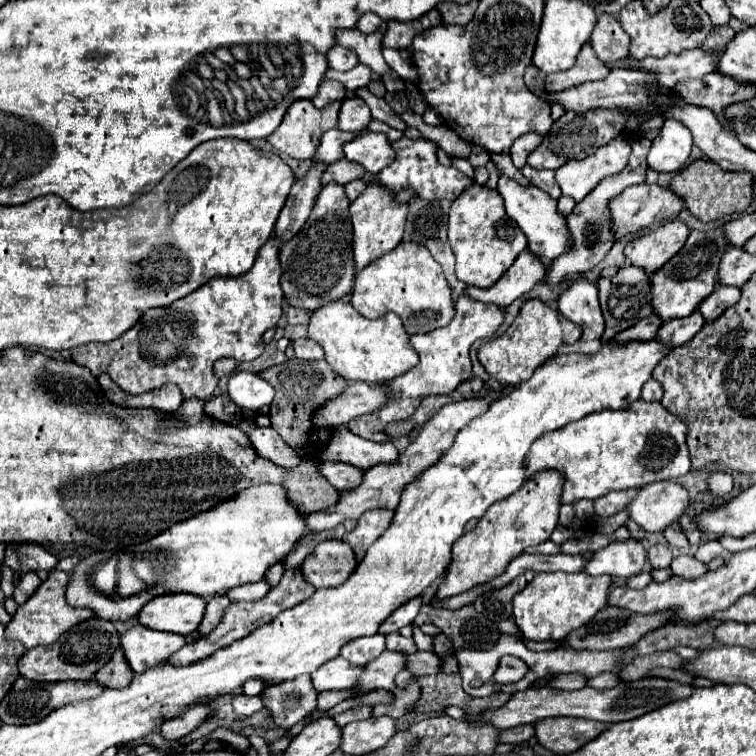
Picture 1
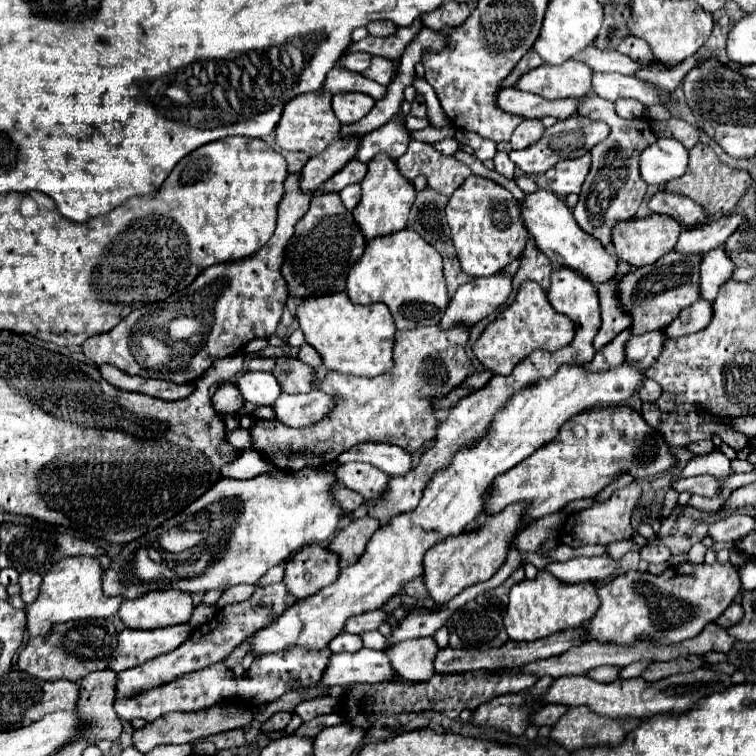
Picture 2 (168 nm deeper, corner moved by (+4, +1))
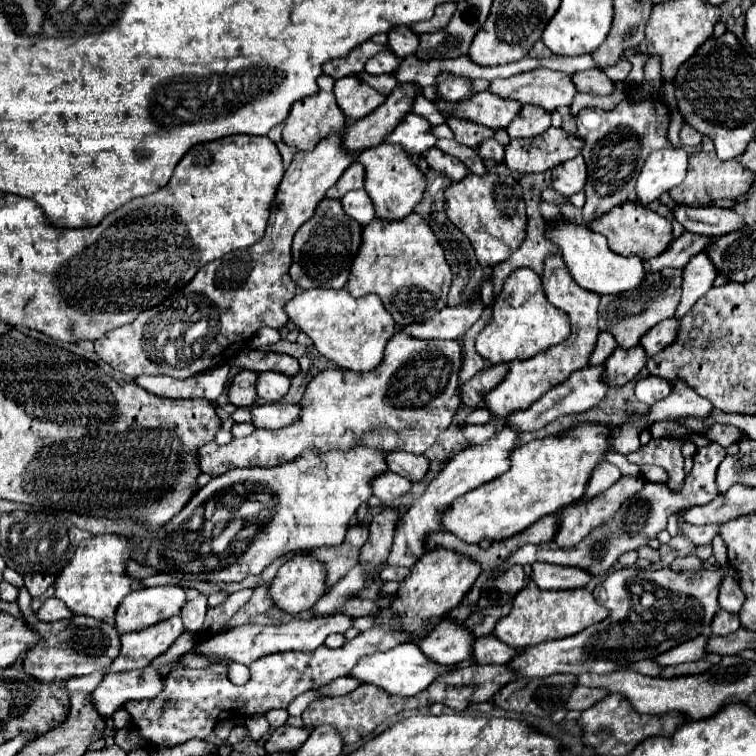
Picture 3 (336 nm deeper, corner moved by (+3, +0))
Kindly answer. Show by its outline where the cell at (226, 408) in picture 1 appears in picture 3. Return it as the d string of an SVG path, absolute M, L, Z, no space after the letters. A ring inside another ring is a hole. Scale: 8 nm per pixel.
M243 369L239 371L231 385L229 385L229 403L235 407L249 407L253 405L253 401L257 399L255 393L255 381L257 381L257 373Z

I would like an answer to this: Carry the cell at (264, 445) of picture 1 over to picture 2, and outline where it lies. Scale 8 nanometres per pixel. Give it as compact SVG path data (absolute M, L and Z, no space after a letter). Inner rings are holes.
M242 428L232 430L232 432L226 434L226 442L230 446L234 446L234 448L244 448L246 444L250 444L250 432L248 430L242 430Z

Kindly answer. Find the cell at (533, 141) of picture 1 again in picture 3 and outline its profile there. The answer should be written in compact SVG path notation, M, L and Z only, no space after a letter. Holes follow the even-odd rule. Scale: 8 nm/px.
M523 105L521 113L507 127L507 133L511 139L535 137L535 135L547 131L549 125L551 125L549 113L545 113L543 109L537 109L537 105Z

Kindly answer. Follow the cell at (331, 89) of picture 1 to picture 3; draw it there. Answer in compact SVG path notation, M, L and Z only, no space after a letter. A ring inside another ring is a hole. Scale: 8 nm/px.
M363 71L363 73L359 73L359 79L363 79L369 87L373 87L375 91L379 91L385 97L397 87L397 81L391 73L389 75L369 75L369 73Z

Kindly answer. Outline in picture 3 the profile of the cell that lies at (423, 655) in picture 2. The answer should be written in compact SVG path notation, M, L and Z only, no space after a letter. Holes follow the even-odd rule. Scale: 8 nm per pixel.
M443 619L437 629L427 633L427 637L417 641L415 645L421 649L421 653L425 653L427 659L439 665L457 665L469 659L473 649L473 637L467 637L461 625Z

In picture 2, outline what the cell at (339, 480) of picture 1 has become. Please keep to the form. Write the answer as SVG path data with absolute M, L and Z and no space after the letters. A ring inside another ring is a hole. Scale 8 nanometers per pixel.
M366 462L342 464L336 470L336 476L342 486L346 486L354 492L360 492L362 496L366 496L366 500L382 496L388 486L388 480L390 480L388 474L384 474L382 470L378 470L376 466L366 464Z

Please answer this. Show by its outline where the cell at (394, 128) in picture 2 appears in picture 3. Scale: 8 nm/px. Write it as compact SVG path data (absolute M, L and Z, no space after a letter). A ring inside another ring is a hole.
M407 113L405 119L385 137L385 143L399 143L409 157L417 157L425 149L431 149L435 141L437 137L431 133L431 125L415 113Z

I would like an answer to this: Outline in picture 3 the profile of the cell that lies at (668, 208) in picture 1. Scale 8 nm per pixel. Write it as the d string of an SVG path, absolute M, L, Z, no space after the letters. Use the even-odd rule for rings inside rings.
M675 205L673 217L685 227L685 231L711 235L711 237L721 237L733 229L739 229L739 225L743 225L743 219L735 211L719 209L715 205L711 207Z

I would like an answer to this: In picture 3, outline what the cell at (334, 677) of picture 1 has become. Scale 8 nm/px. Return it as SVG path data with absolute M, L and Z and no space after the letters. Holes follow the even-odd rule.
M405 643L405 645L399 645L385 653L373 653L369 657L361 657L361 661L351 671L351 677L359 679L361 683L367 683L367 685L377 685L383 691L387 691L389 695L413 697L413 695L425 691L437 675L447 673L447 671L451 671L451 667L437 665L437 663L425 659L425 655L419 651L419 647L415 643Z

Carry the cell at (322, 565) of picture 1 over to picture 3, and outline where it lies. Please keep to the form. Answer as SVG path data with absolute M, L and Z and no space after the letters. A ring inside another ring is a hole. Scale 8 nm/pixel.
M311 553L295 555L277 571L269 589L269 599L285 613L303 613L323 597L327 589L325 579L327 569L317 557Z

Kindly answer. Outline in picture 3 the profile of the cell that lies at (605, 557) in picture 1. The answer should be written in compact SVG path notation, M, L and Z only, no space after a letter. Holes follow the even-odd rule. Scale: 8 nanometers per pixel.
M537 563L533 565L531 581L537 583L539 589L577 589L585 587L593 575L579 567L559 567L553 563Z

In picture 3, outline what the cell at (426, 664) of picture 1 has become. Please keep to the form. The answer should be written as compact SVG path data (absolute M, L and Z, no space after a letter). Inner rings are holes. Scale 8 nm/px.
M483 637L481 641L473 643L473 659L477 665L485 665L485 663L505 665L511 663L517 653L519 653L517 649L509 649L509 645L497 641L497 637Z

